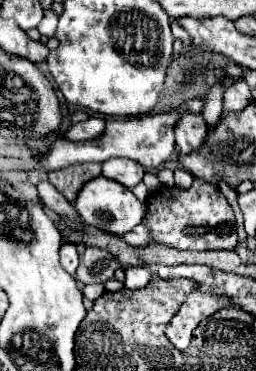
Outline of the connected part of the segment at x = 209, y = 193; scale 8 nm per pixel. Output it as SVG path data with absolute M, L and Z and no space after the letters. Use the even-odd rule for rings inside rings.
M194 178L188 190L160 186L148 196L146 206L148 214L144 218L144 226L152 230L154 242L158 244L168 244L178 250L234 250L238 244L232 206L212 182Z

